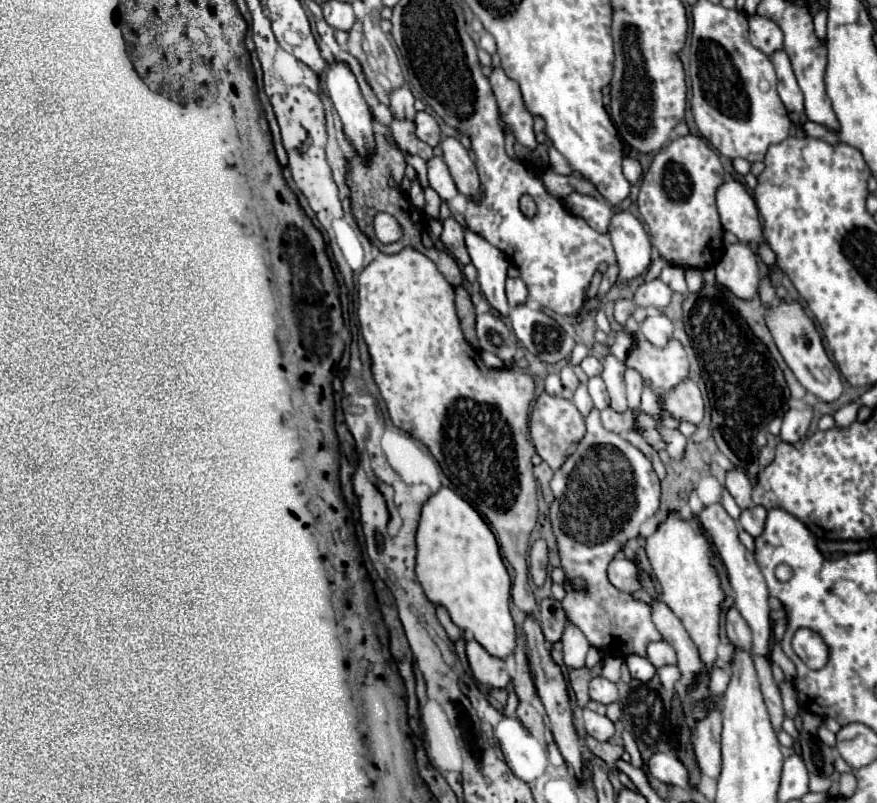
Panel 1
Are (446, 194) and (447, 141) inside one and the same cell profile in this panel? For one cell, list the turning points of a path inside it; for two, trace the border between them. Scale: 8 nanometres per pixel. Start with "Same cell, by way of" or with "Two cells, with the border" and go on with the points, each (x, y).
Two cells, with the border (440, 153), (450, 169), (450, 174), (456, 183), (459, 193)

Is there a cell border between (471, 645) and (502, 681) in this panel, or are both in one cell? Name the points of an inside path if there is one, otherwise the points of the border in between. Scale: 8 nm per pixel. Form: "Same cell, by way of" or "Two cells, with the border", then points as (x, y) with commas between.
Same cell, by way of (494, 676)

